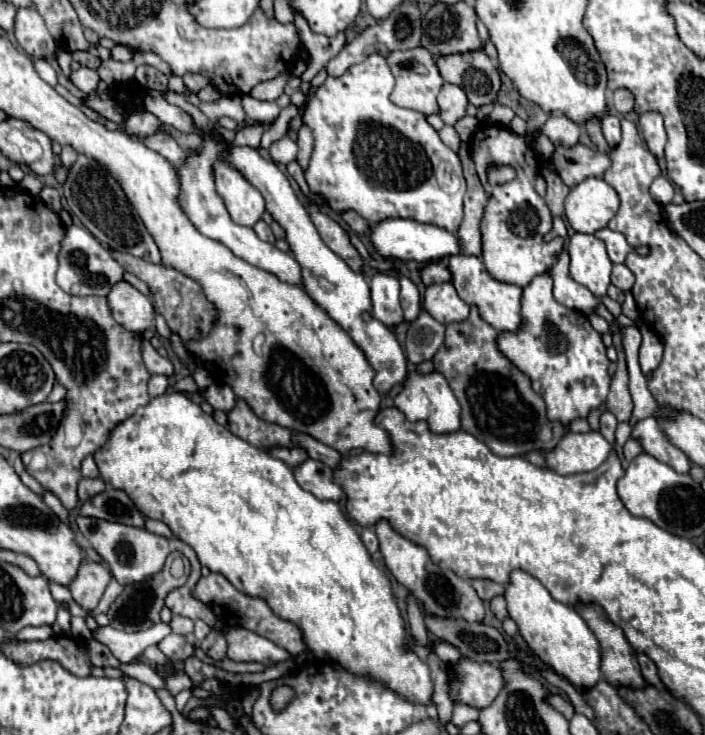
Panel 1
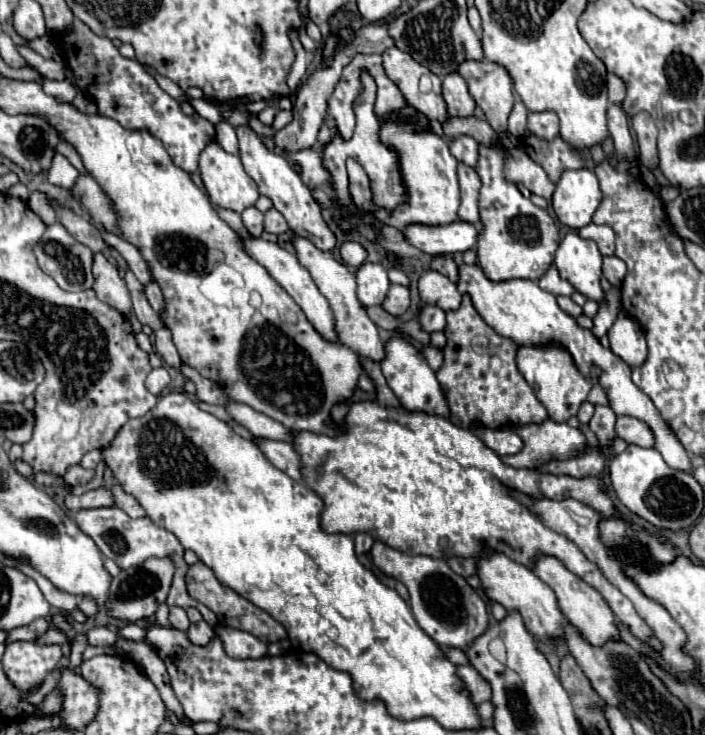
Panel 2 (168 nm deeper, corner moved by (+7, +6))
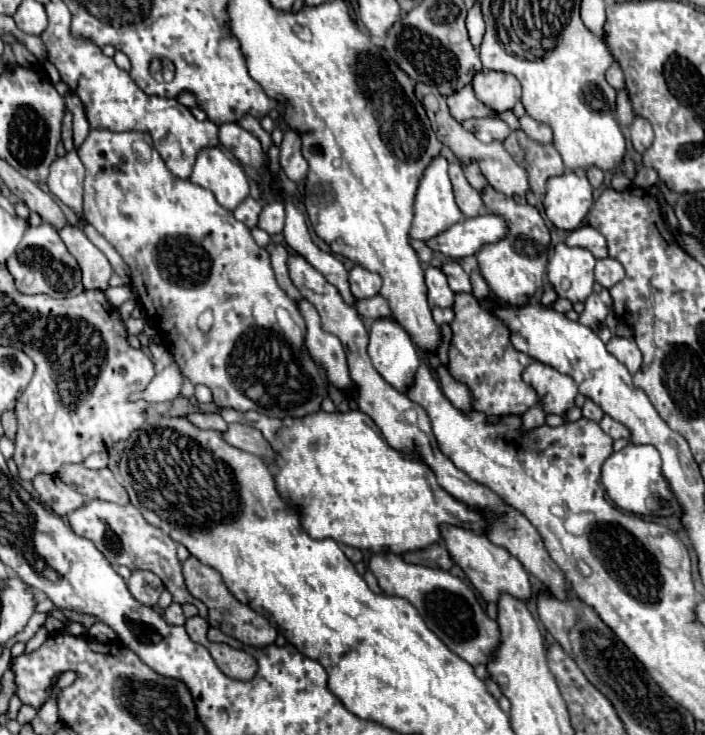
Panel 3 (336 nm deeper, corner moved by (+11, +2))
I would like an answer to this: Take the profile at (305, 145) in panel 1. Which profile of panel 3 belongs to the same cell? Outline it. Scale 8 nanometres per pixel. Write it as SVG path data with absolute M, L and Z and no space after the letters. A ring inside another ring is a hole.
M287 129L283 135L279 163L289 179L293 179L295 183L305 181L305 177L309 173L309 163L301 153L301 137L293 129Z

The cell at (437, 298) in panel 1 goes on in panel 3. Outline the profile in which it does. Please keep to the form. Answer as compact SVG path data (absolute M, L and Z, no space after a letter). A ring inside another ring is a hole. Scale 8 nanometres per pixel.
M437 267L425 269L425 283L427 283L427 297L429 305L437 307L453 307L453 291L447 285L447 277Z

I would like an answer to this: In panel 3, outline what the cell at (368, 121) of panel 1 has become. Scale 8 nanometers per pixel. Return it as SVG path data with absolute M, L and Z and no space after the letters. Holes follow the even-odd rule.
M439 155L431 161L431 165L427 165L427 169L421 175L417 197L415 197L415 219L413 219L409 237L427 241L427 239L439 235L441 231L449 229L451 225L455 225L461 219L463 219L463 215L461 215L461 211L455 203L451 181L449 181L449 175L447 175L447 159L443 155Z

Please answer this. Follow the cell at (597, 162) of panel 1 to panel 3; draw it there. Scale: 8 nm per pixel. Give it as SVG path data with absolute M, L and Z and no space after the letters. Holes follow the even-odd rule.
M519 129L519 131L511 131L509 139L503 145L515 157L515 161L527 169L529 185L537 199L541 199L545 195L549 177L565 173L565 165L553 143L541 145L541 143L529 139Z

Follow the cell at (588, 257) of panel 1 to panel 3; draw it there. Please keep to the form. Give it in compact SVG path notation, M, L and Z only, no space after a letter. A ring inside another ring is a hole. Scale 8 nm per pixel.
M559 243L553 251L553 257L547 267L547 279L559 293L569 301L583 301L593 291L593 269L595 257L583 247L569 247ZM562 284L569 284L569 289L561 289Z

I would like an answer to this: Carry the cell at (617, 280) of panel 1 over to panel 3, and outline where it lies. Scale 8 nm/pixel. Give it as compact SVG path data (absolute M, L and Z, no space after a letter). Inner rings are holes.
M607 257L607 259L599 259L595 265L595 281L599 285L603 285L605 289L613 287L615 283L619 283L625 277L625 269L619 261Z

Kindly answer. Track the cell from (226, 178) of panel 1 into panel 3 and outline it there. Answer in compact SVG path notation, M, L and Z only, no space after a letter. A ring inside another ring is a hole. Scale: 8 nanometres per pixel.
M219 147L203 149L197 155L189 179L199 187L209 189L217 203L229 211L233 211L249 195L249 179L241 165Z

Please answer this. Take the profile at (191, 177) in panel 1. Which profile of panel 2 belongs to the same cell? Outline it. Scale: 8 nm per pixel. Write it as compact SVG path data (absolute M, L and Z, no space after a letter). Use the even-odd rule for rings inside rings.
M245 239L245 247L247 247L249 255L255 257L255 259L275 277L275 281L295 299L295 303L303 309L303 313L307 315L307 319L311 321L311 325L315 327L315 331L317 331L323 339L327 339L327 341L331 341L331 343L339 343L339 337L337 337L337 331L335 331L333 311L331 311L327 299L325 299L325 297L321 295L321 291L317 289L317 285L313 283L309 271L297 261L297 257L295 257L293 253L287 253L287 251L281 249L279 245L267 243L267 241L263 241L263 239Z

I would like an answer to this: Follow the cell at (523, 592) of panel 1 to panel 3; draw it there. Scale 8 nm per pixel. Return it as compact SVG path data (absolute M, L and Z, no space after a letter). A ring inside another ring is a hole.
M445 525L445 527L441 527L441 533L443 533L449 553L453 555L453 561L465 571L465 575L469 577L469 581L473 583L473 587L481 593L481 597L485 601L499 601L499 597L503 593L509 593L511 597L515 597L519 601L529 601L533 597L533 589L531 589L527 571L523 569L523 565L517 559L513 559L513 555L505 557L505 561L503 561L503 555L509 555L503 547L497 547L487 537L473 535L471 531L461 529L461 527Z

